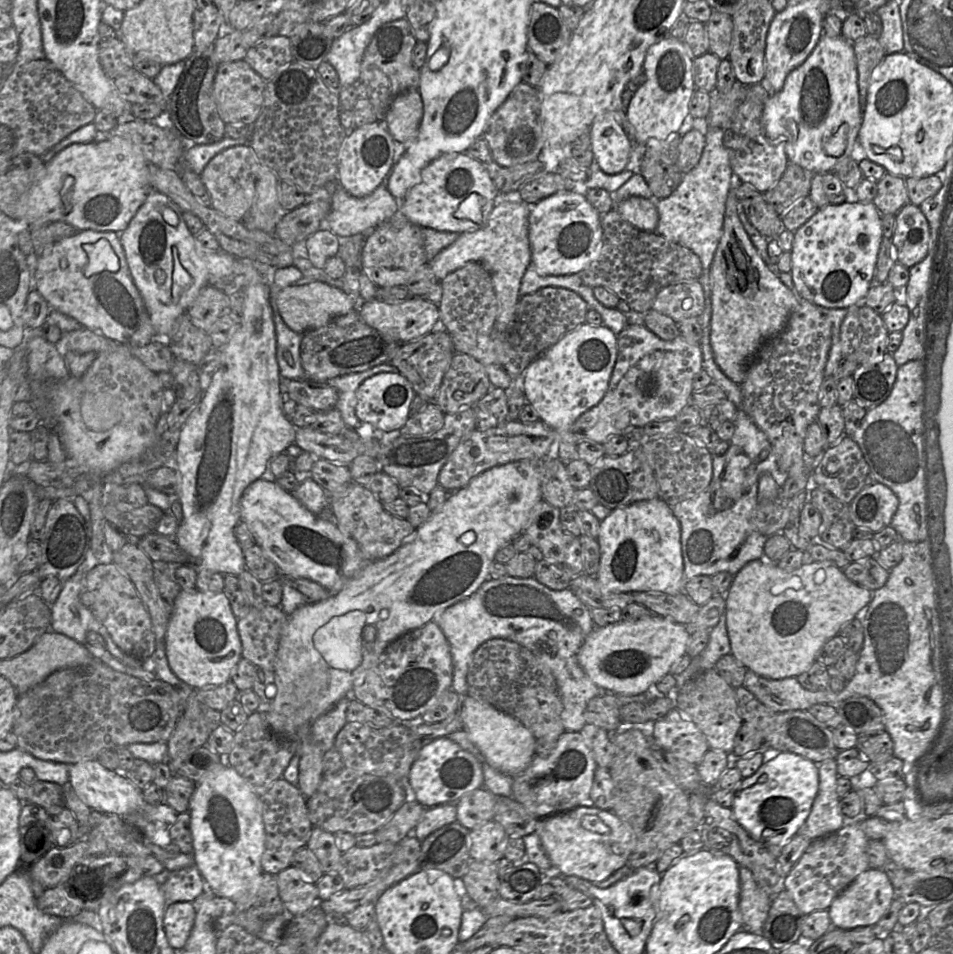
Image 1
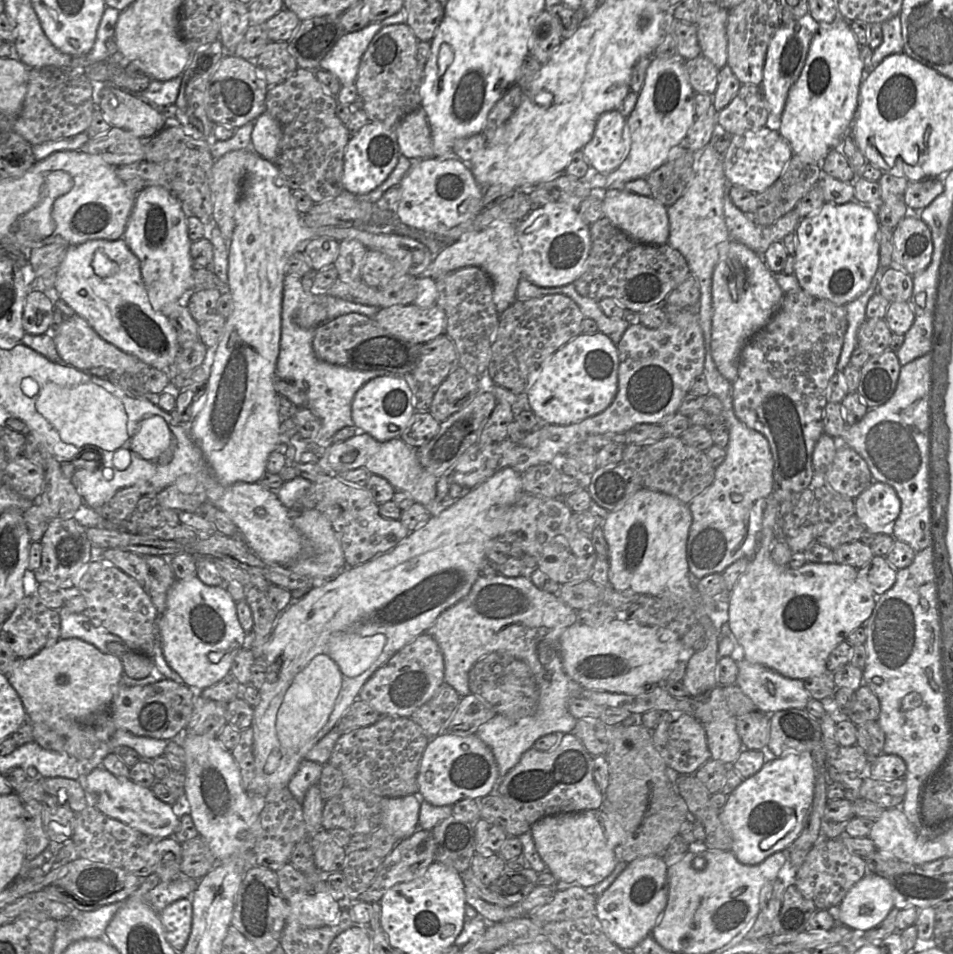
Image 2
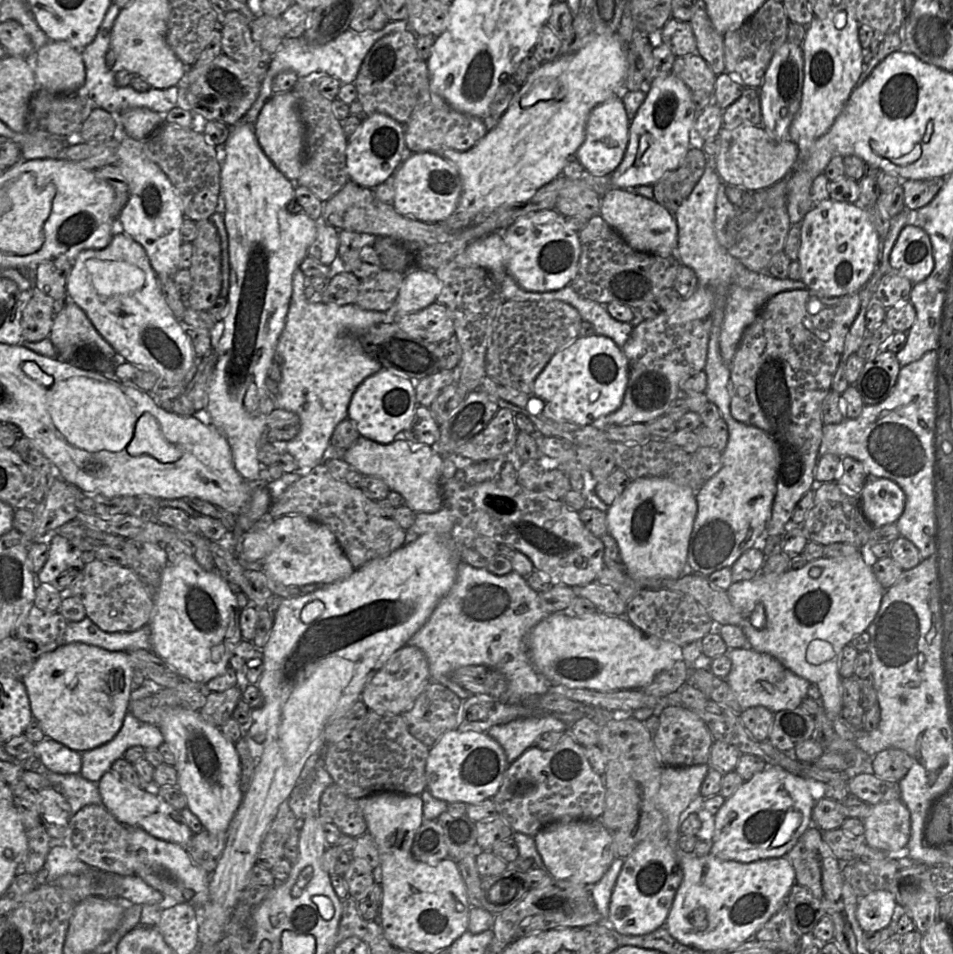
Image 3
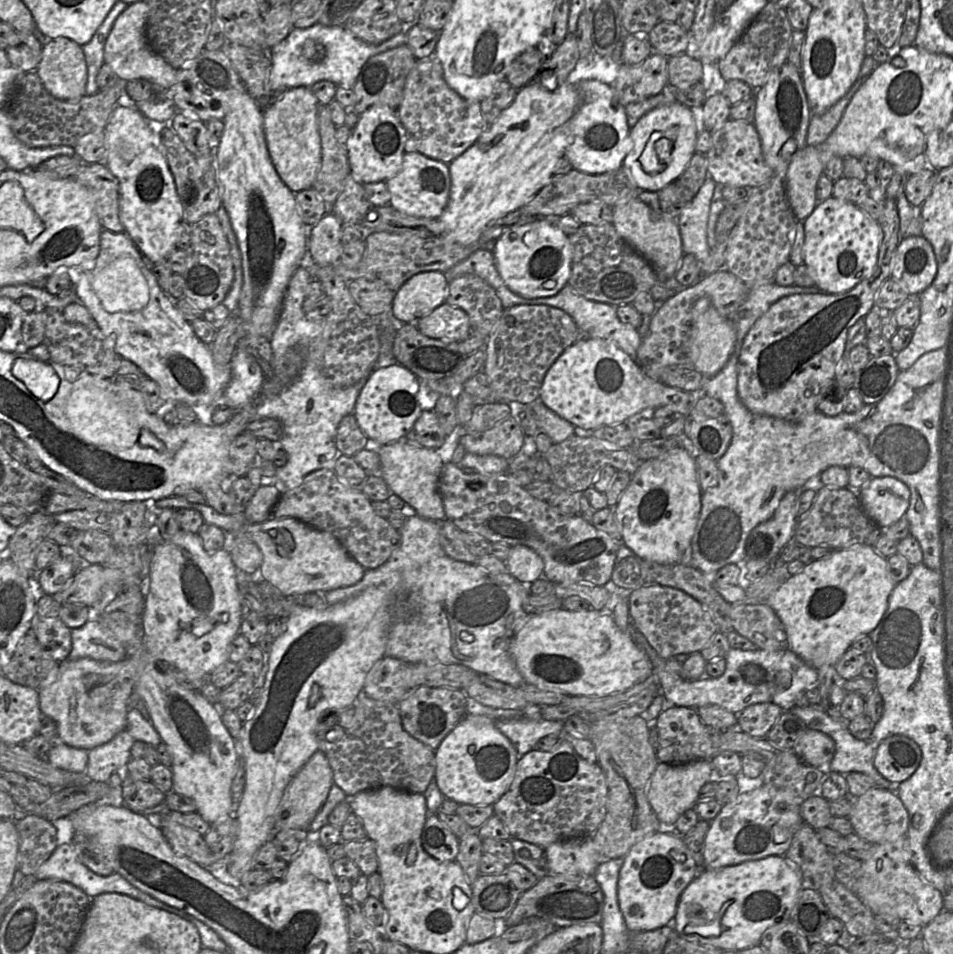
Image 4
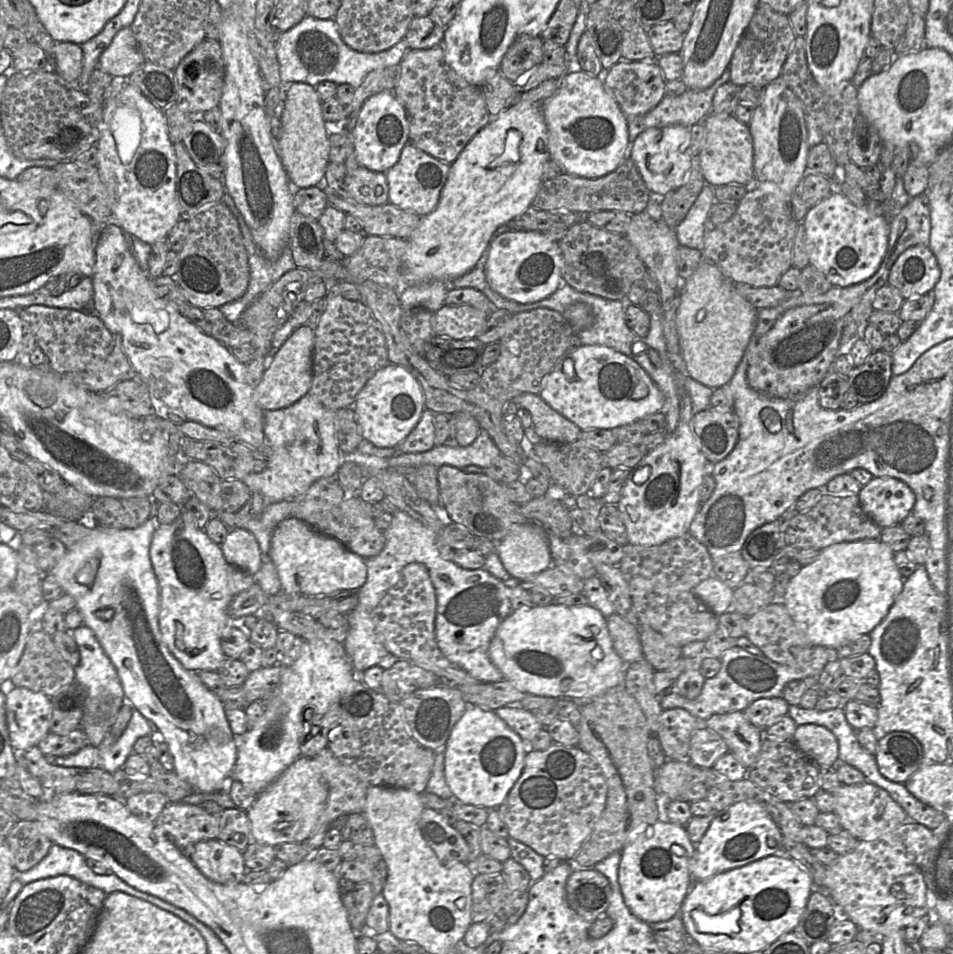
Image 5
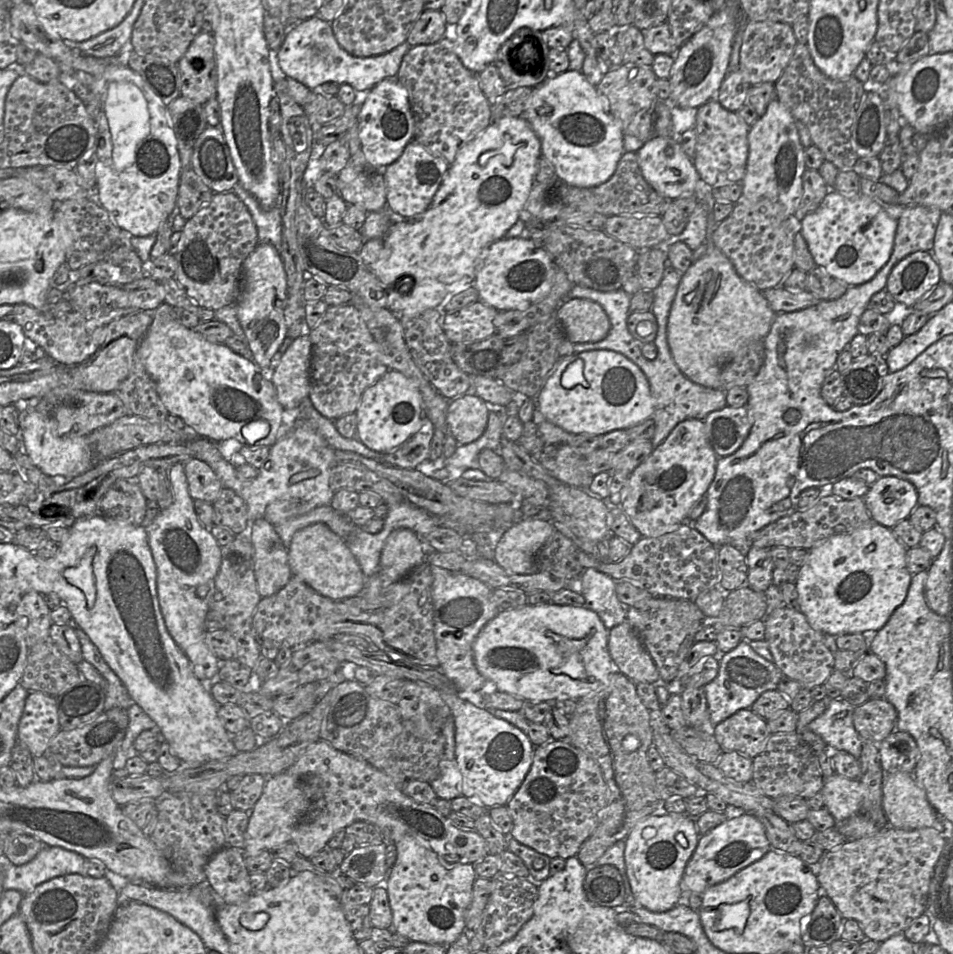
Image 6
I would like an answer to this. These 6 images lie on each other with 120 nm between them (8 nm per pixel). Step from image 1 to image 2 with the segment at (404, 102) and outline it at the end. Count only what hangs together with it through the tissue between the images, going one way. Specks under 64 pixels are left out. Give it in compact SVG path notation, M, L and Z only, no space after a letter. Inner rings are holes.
M422 108L406 115L394 130L401 155L411 161L433 158L431 129Z

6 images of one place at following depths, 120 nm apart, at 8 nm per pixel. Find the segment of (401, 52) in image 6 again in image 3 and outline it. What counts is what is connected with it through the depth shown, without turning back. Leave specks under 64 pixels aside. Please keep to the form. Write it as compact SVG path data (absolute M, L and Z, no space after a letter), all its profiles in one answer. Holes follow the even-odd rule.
M407 20L390 21L381 30L377 31L355 32L348 29L334 40L321 46L312 46L303 40L303 38L285 39L281 47L272 56L272 61L261 83L257 99L241 121L255 124L261 109L274 95L272 90L273 80L280 72L293 71L299 78L313 78L318 75L327 75L335 77L342 84L354 83L361 64L374 43L385 35L407 29L409 29Z

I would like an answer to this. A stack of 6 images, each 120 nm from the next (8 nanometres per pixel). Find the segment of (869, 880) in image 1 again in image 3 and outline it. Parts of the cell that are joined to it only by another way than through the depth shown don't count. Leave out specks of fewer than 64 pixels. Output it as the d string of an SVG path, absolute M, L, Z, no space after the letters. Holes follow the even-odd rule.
M885 890L874 891L859 898L856 917L864 932L876 932L886 928L895 914L894 896Z

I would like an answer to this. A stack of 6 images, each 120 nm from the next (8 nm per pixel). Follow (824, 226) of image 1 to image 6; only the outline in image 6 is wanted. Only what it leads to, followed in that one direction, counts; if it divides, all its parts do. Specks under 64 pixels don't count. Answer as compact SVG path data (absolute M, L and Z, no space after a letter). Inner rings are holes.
M830 189L819 207L800 221L816 265L849 286L871 280L891 256L897 220L888 215L882 204L862 193L846 195Z

